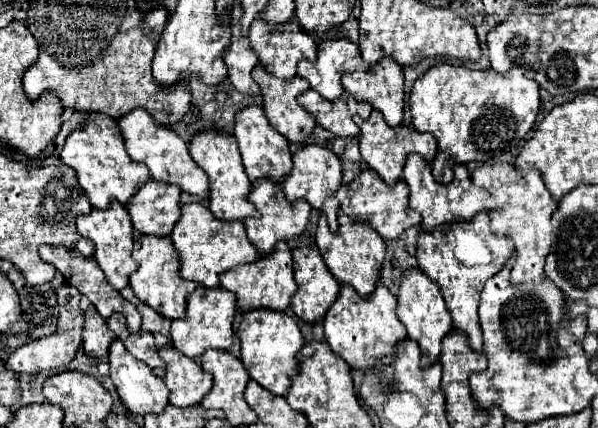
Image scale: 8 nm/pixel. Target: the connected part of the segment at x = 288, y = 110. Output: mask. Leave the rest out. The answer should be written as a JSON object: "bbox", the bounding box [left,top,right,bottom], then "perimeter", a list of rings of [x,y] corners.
{"bbox":[251,63,315,143],"perimeter":[[[259,63],[255,65],[255,69],[253,69],[251,75],[253,75],[253,79],[259,83],[259,87],[261,87],[263,109],[265,109],[265,115],[267,115],[269,123],[271,123],[285,139],[289,139],[289,141],[293,141],[293,143],[303,143],[303,141],[311,135],[311,131],[313,131],[313,127],[315,127],[315,119],[311,117],[311,113],[307,113],[305,109],[301,109],[299,103],[297,103],[297,95],[299,95],[299,93],[305,93],[305,89],[309,89],[307,79],[295,75],[291,81],[281,81],[279,77],[271,77],[271,73],[267,73],[267,71],[263,69],[263,65],[259,65]]]}

